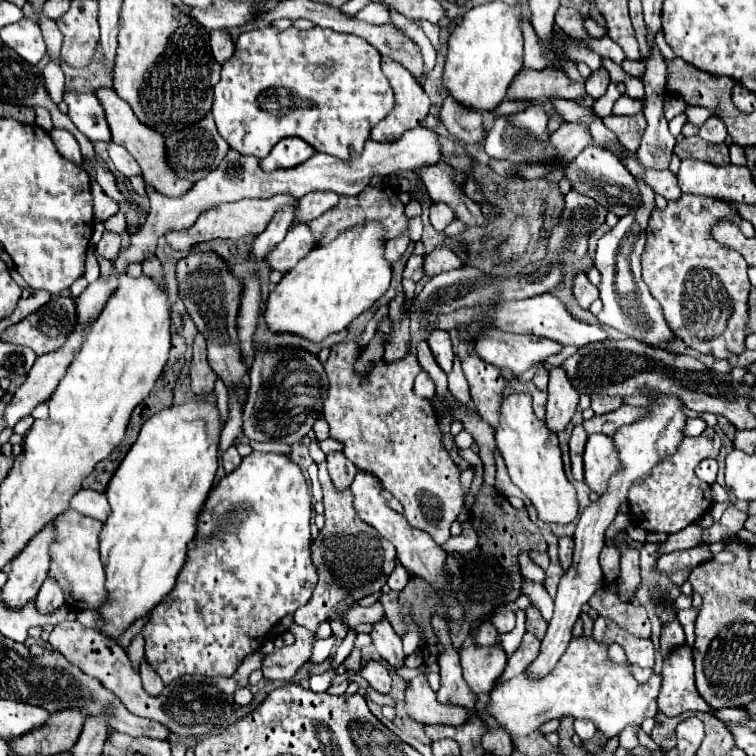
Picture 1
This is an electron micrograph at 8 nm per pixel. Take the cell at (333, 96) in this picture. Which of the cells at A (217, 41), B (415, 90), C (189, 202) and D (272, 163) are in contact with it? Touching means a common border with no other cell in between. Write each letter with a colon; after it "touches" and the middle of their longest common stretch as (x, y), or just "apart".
A: touches (231, 55)
B: touches (393, 96)
C: touches (350, 154)
D: touches (290, 137)

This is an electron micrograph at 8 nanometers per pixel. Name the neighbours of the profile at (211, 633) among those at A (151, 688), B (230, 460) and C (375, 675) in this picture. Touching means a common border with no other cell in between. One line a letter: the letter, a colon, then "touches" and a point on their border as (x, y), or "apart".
A: touches (155, 672)
B: touches (235, 468)
C: apart

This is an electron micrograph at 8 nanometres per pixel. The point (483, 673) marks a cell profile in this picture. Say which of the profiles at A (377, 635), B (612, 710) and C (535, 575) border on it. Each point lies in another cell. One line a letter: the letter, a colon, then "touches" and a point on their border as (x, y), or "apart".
A: apart
B: touches (493, 687)
C: apart

